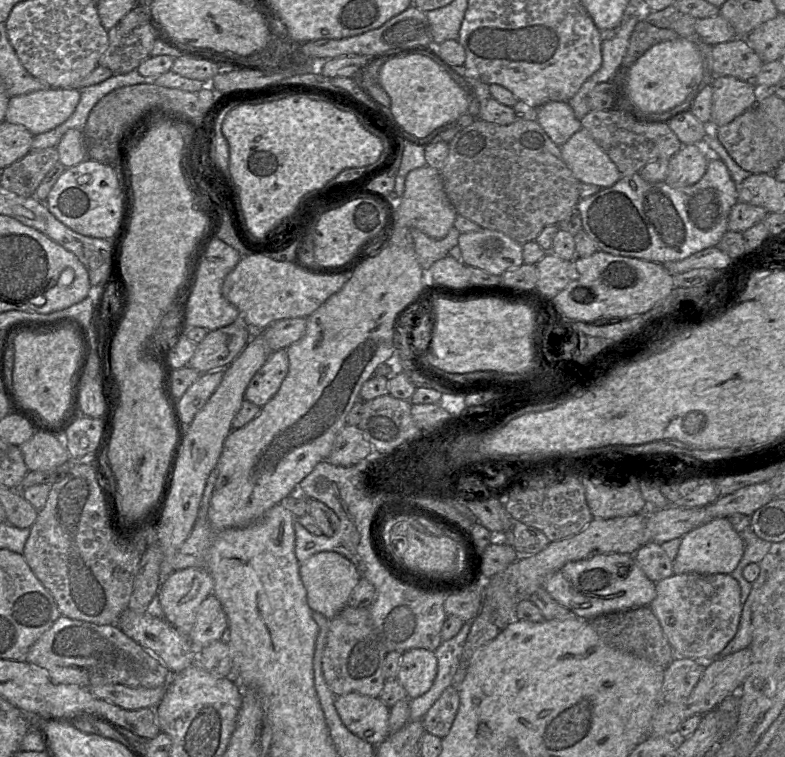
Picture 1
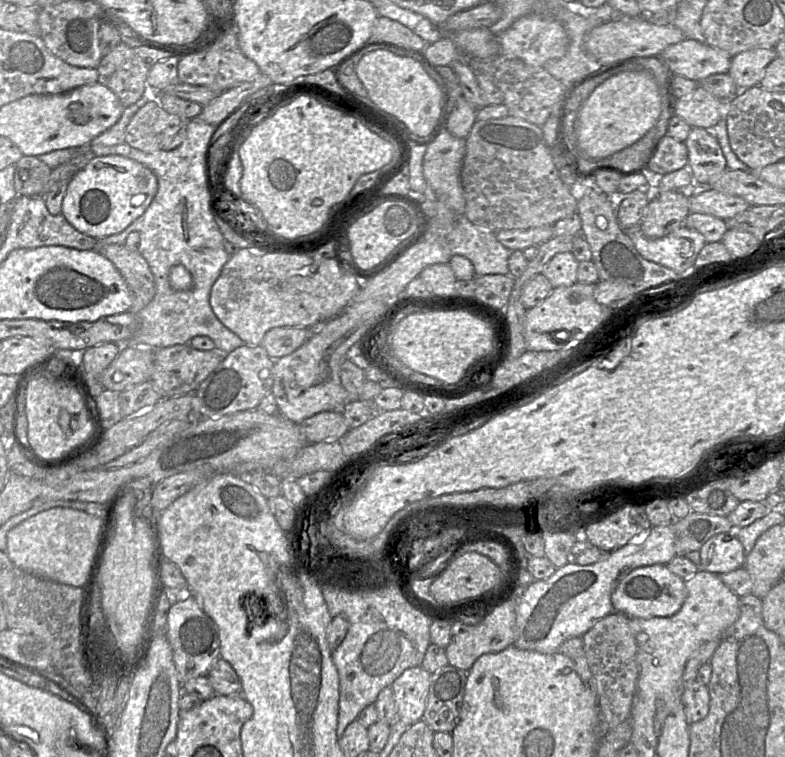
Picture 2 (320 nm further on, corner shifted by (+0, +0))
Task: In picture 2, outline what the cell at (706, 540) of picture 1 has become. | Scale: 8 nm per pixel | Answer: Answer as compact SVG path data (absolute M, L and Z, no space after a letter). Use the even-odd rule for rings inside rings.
M735 530L711 537L699 550L699 570L725 574L744 567L745 553Z

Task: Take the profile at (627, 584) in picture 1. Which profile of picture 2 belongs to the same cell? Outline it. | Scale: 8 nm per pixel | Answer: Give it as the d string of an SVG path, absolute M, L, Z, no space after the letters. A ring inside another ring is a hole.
M654 564L629 572L613 591L611 601L615 611L647 619L674 615L681 609L686 596L685 580L673 574L667 565Z

